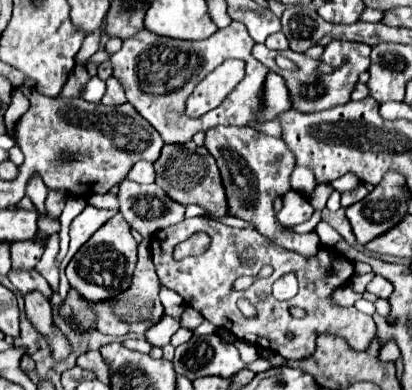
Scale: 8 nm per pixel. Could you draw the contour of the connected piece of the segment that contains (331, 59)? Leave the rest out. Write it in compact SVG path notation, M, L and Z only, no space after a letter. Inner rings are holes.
M345 40L329 42L325 46L321 62L325 62L327 66L331 66L335 70L329 72L329 74L317 74L317 64L313 64L301 52L293 52L289 48L277 52L277 50L269 50L265 44L255 44L255 48L253 48L253 56L263 66L267 66L269 70L273 70L273 72L277 72L279 76L285 78L287 90L289 90L289 98L291 98L291 106L293 106L293 110L299 110L299 112L321 112L321 110L327 110L327 108L333 108L333 106L343 106L343 104L351 102L351 94L355 90L355 84L359 82L359 74L369 70L369 52L371 52L369 46L357 44L357 42L345 42ZM277 54L287 56L289 60L293 60L295 62L295 70L281 70L275 64L275 56Z

